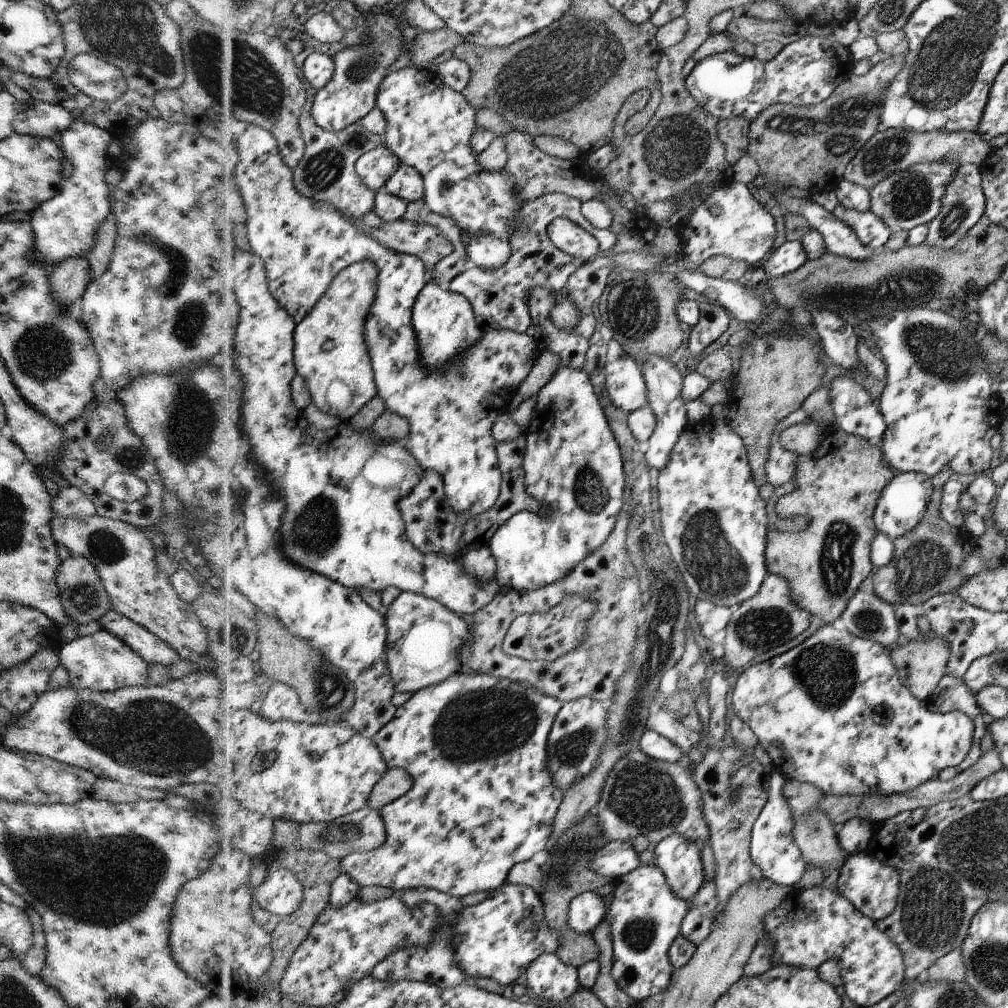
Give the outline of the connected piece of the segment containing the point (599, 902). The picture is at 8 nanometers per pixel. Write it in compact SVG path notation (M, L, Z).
M586 891L575 896L569 904L569 927L584 935L601 924L605 916L605 900L596 891Z

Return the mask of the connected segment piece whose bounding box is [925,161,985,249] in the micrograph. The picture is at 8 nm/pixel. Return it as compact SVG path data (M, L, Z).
M962 161L953 183L950 184L949 190L945 192L944 206L940 214L927 224L928 232L925 243L930 247L936 247L937 249L952 248L964 238L970 228L984 215L984 194L980 187L981 170L978 167L974 163Z

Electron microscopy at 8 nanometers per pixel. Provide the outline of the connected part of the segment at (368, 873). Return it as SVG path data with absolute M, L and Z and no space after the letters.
M469 671L456 673L440 684L415 693L404 706L399 707L396 718L393 718L393 721L373 738L391 767L400 767L412 773L415 778L414 788L406 796L391 802L381 810L387 824L387 841L379 849L347 856L342 860L343 872L349 872L362 887L387 886L394 889L396 893L424 888L438 889L455 897L461 897L468 896L472 892L491 892L501 887L507 881L508 873L513 866L530 861L536 852L546 850L552 841L553 822L564 802L564 793L553 783L553 774L549 771L547 742L554 716L562 707L554 697L546 692L540 692L525 682Z

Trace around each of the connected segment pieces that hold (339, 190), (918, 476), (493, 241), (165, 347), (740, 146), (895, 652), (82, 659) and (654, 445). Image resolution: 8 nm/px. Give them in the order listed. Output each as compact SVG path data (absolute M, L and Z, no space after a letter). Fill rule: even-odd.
M306 110L301 116L303 137L307 142L304 158L295 168L298 190L317 201L326 201L346 215L363 218L377 206L377 192L365 182L357 171L357 162L369 152L386 144L385 136L372 132L365 125L353 124L343 131L327 131L314 118L313 111Z
M914 471L896 472L878 499L873 514L875 527L894 542L898 537L910 532L924 518L932 493L933 484L927 474Z
M478 234L470 239L468 252L472 266L494 270L510 258L511 246L501 238Z
M148 119L135 129L129 130L121 136L125 144L124 150L129 156L129 164L124 169L121 181L112 189L111 193L111 212L116 218L115 229L117 238L113 246L113 253L108 268L86 287L82 298L82 321L90 333L91 342L96 349L101 364L101 377L115 392L129 385L130 381L137 379L144 373L173 373L182 369L193 369L196 364L206 363L202 360L210 360L216 354L224 353L235 348L237 342L238 329L242 320L241 300L237 296L232 266L236 262L236 252L238 252L238 244L236 244L236 224L232 222L224 222L224 218L218 218L218 210L216 210L216 194L218 192L234 192L237 183L237 168L241 163L240 145L236 140L230 142L228 140L219 142L210 139L208 135L200 128L189 122L169 123L164 119ZM230 266L228 270L224 270L224 274L218 274L218 268Z
M744 117L719 119L716 132L724 145L727 163L732 167L747 154L750 121Z
M924 617L918 619L917 625L921 632L921 639L908 639L907 644L904 646L890 648L888 652L890 652L890 656L892 656L893 663L897 668L897 675L902 681L902 684L905 684L906 688L909 688L910 692L913 693L918 700L927 702L936 694L938 683L948 674L949 656L952 653L944 637L940 635L934 638L931 637L930 623Z
M100 629L94 634L76 637L65 644L59 644L59 647L59 664L68 671L70 684L75 689L106 692L151 685L148 680L148 662L122 642L120 637L107 630Z
M650 355L641 362L640 368L646 383L647 400L657 420L654 432L647 440L648 450L646 450L645 458L650 467L660 470L668 462L678 437L688 425L687 410L680 396L684 375L676 365L660 355Z

